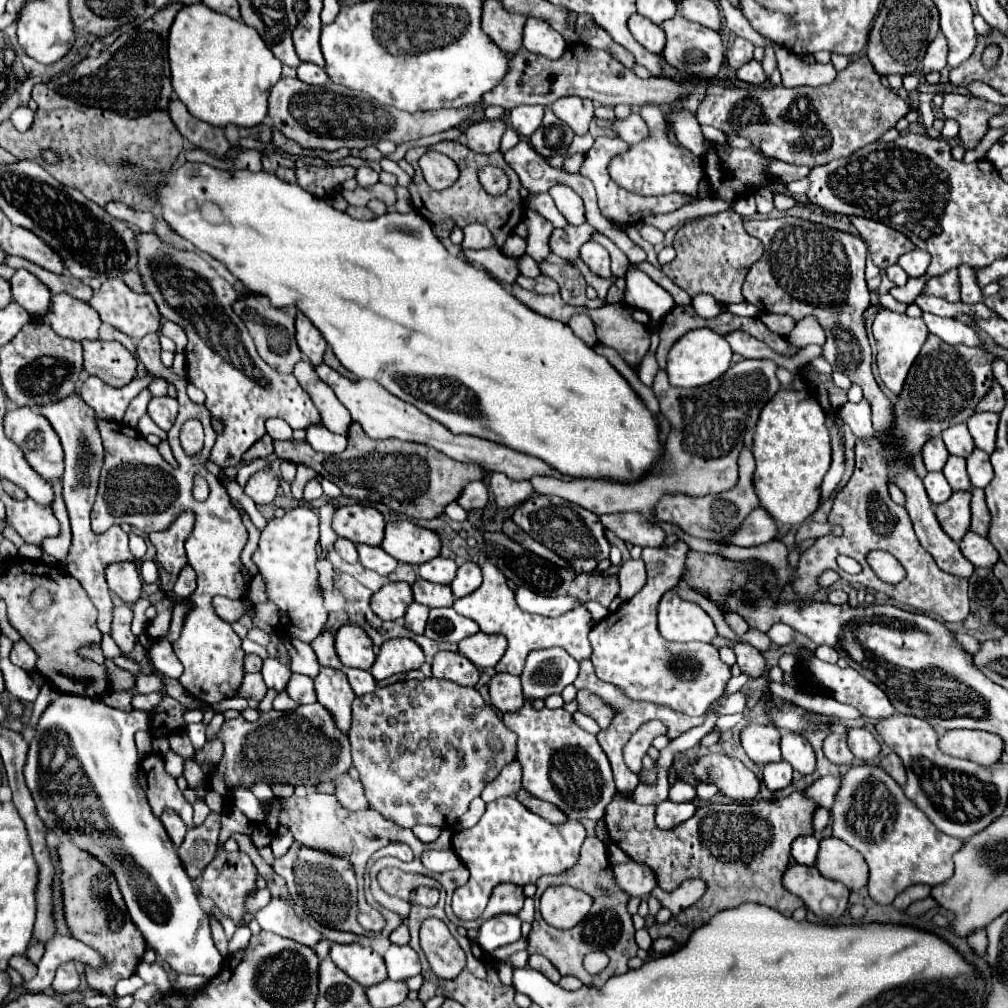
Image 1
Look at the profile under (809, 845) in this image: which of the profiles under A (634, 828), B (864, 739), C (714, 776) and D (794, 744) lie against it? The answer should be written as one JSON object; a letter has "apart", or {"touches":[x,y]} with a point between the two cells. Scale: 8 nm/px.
{"A":{"touches":[794,840]},"B":"apart","C":"apart","D":"apart"}

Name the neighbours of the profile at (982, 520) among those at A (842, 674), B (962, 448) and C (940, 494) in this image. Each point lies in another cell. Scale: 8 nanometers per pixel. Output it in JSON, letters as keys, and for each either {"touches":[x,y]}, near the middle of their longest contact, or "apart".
{"A":"apart","B":"apart","C":"apart"}

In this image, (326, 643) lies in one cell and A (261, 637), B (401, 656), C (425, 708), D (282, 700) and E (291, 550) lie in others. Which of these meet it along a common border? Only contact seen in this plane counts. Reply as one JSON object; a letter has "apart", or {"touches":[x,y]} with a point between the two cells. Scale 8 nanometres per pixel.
{"A":"apart","B":"apart","C":"apart","D":"apart","E":{"touches":[317,637]}}

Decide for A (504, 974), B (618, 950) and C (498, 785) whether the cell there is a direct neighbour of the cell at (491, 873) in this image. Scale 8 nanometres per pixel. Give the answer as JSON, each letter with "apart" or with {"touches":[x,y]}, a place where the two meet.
{"A":"apart","B":{"touches":[567,869]},"C":{"touches":[501,797]}}

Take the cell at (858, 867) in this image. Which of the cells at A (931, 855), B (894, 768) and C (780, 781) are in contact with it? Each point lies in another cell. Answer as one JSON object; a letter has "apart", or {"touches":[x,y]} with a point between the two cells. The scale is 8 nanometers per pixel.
{"A":{"touches":[858,853]},"B":"apart","C":"apart"}

